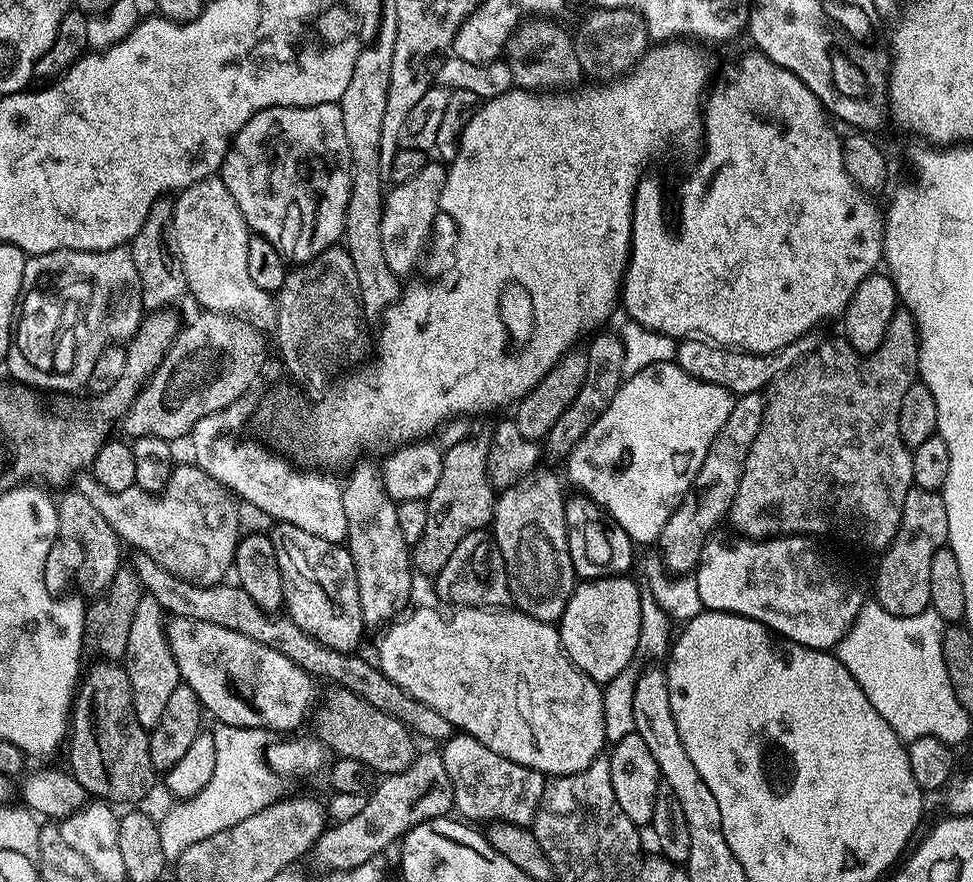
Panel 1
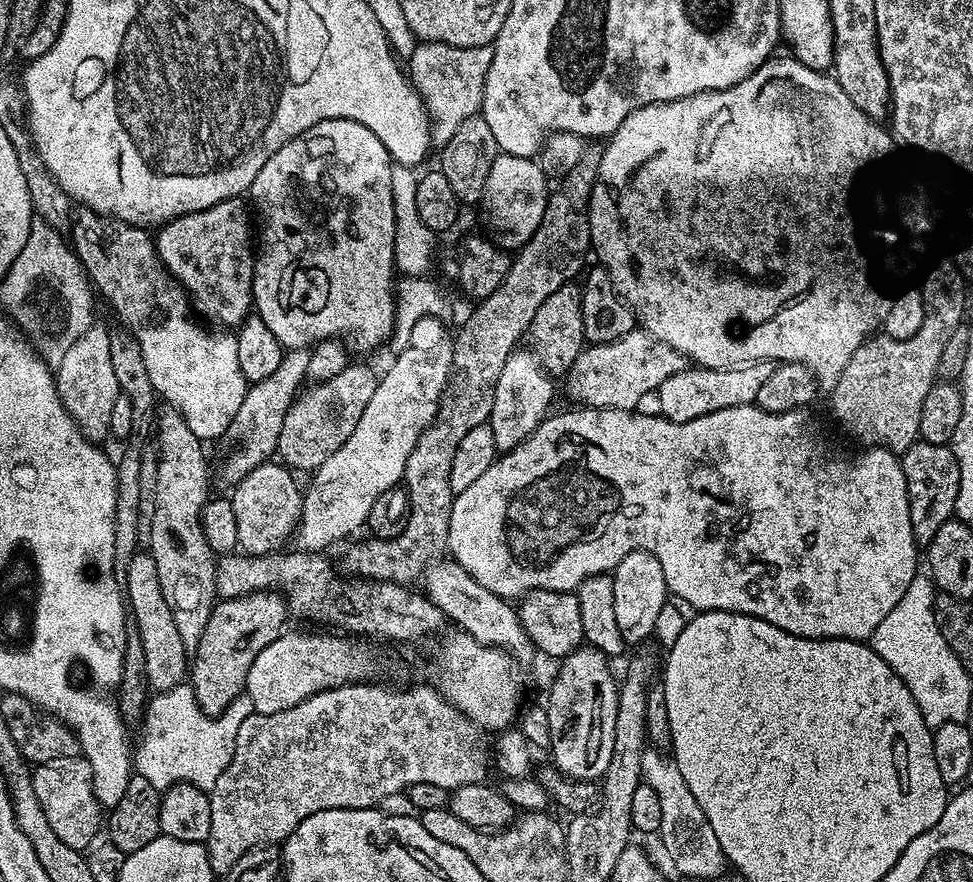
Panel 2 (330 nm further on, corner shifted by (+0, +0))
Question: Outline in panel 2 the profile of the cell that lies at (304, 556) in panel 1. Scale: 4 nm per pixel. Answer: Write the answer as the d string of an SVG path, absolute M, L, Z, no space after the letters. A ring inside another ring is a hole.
M269 462L262 466L254 466L246 478L242 478L231 489L230 499L234 506L234 519L238 521L238 548L245 556L266 556L283 549L284 543L293 539L294 533L300 522L304 498L302 488L296 485L296 480L283 463Z

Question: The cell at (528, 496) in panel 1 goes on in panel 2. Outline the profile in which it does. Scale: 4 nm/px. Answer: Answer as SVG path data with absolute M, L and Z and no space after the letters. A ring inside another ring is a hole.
M513 350L498 374L498 386L494 386L494 410L488 419L494 430L497 453L503 454L517 448L523 440L549 415L552 404L552 380L535 351Z

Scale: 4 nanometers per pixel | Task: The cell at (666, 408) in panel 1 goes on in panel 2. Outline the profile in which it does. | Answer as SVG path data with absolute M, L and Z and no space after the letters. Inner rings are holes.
M755 404L730 406L730 410L714 410L714 414L706 414L702 418L694 418L690 422L670 422L662 415L647 416L646 414L638 414L634 410L627 412L617 408L586 408L583 406L576 406L573 412L560 412L557 416L555 414L549 415L517 448L512 448L497 458L490 466L490 470L486 470L486 474L479 476L478 482L470 482L467 490L455 493L452 509L450 510L447 551L450 553L451 559L460 564L462 570L466 570L466 574L470 574L482 586L486 586L486 590L490 590L494 594L505 598L519 598L525 596L528 592L534 591L535 588L538 590L554 590L555 592L575 592L586 578L611 573L618 566L618 562L622 562L622 558L626 558L626 554L631 552L649 552L654 554L654 558L658 558L658 566L662 566L662 574L666 578L666 586L669 593L678 598L686 598L686 602L690 602L690 606L694 606L700 612L741 612L747 616L762 618L766 622L778 626L778 630L786 630L790 634L801 636L807 640L871 641L874 630L878 630L882 620L886 618L890 610L894 609L894 606L898 605L906 590L909 589L911 580L918 573L918 567L916 567L918 545L914 538L914 530L910 524L910 502L908 501L908 491L906 490L906 474L902 474L900 456L897 453L889 452L887 448L879 446L865 447L863 450L860 450L864 452L858 453L853 460L847 460L844 456L827 456L816 445L815 438L808 433L808 424L804 421L804 415L805 413L800 410L794 412L767 412L756 407Z

